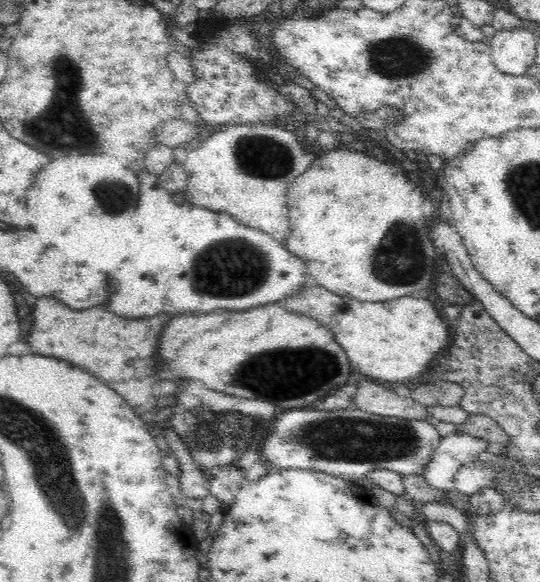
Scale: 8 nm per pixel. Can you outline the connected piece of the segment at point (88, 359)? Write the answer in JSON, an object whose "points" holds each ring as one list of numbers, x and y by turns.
{"points":[[38,298,32,310,32,326,28,338,22,338,36,354,68,360,86,372,104,380,142,380,158,368,154,362,158,336,170,322,168,314,150,316,144,320,120,318,104,308,72,310,56,298]]}

